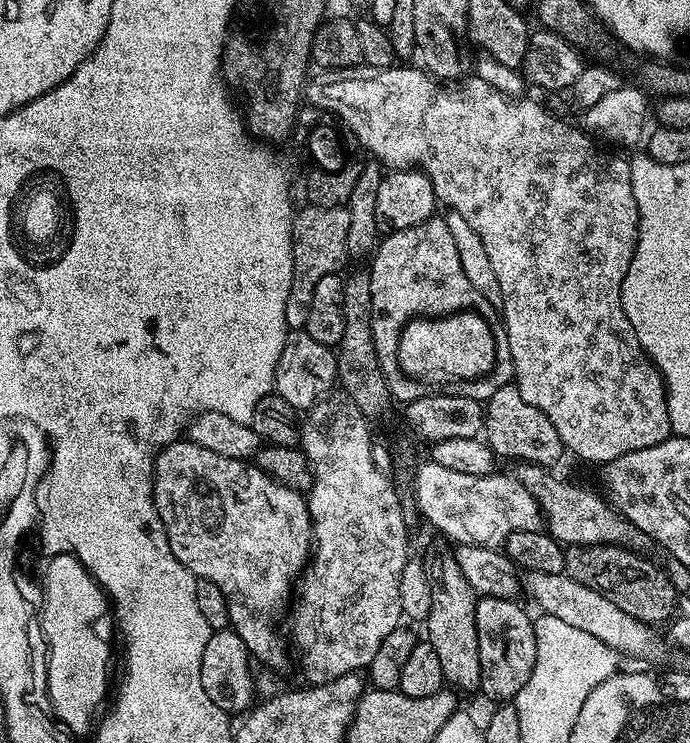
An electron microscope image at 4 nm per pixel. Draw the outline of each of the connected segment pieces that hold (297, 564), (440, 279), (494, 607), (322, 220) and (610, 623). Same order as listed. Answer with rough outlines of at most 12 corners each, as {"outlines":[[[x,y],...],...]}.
{"outlines":[[[181,438],[157,452],[170,550],[259,663],[314,547],[299,491]],[[443,218],[389,232],[370,263],[372,337],[389,385],[418,316],[497,315]],[[515,599],[476,601],[481,693],[515,701],[536,625]],[[347,207],[292,221],[289,329],[303,329],[318,278],[349,259]],[[564,572],[523,577],[539,611],[618,654],[656,648],[651,627]]]}

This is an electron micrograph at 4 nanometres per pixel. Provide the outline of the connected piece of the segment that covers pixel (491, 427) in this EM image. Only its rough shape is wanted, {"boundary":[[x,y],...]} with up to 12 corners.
{"boundary":[[515,383],[486,401],[482,436],[497,457],[553,466],[562,438]]}

